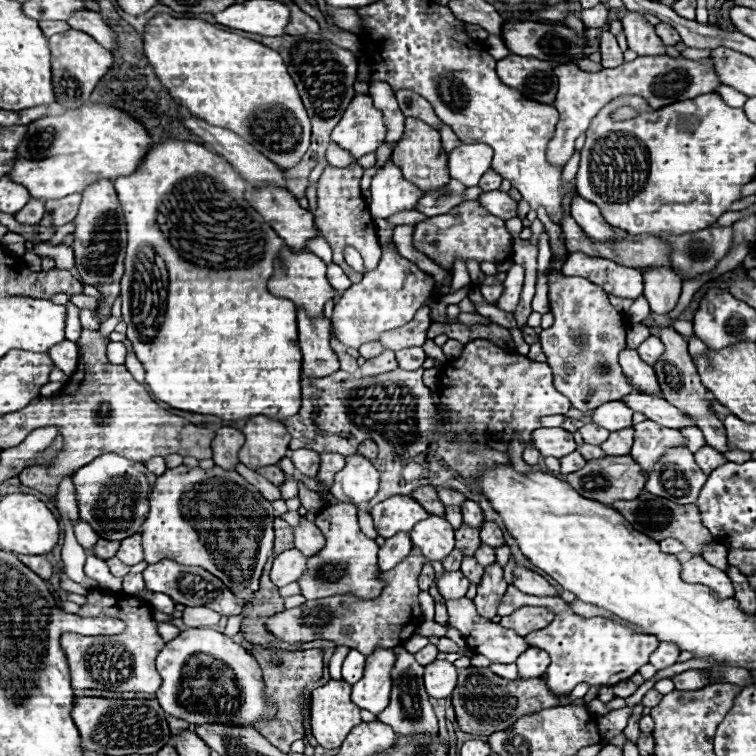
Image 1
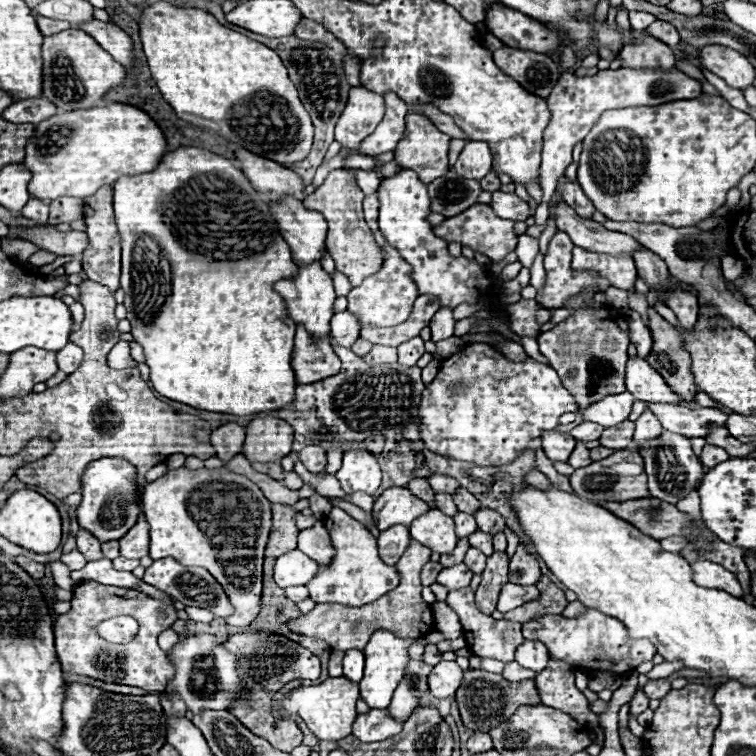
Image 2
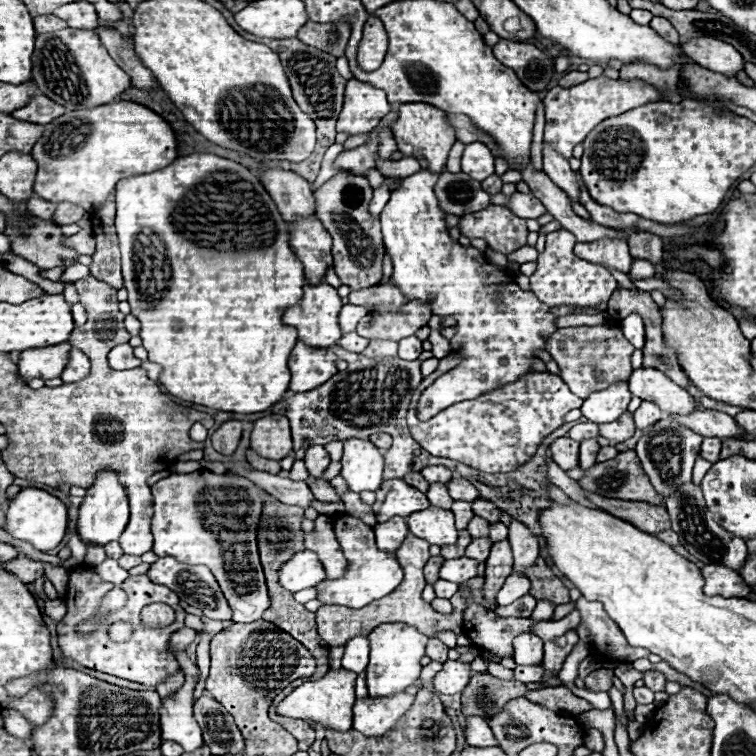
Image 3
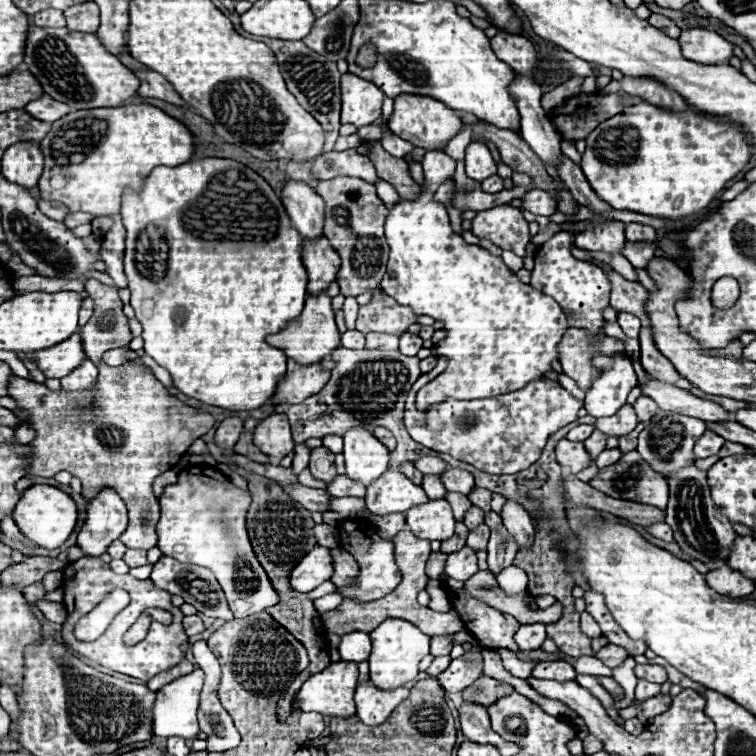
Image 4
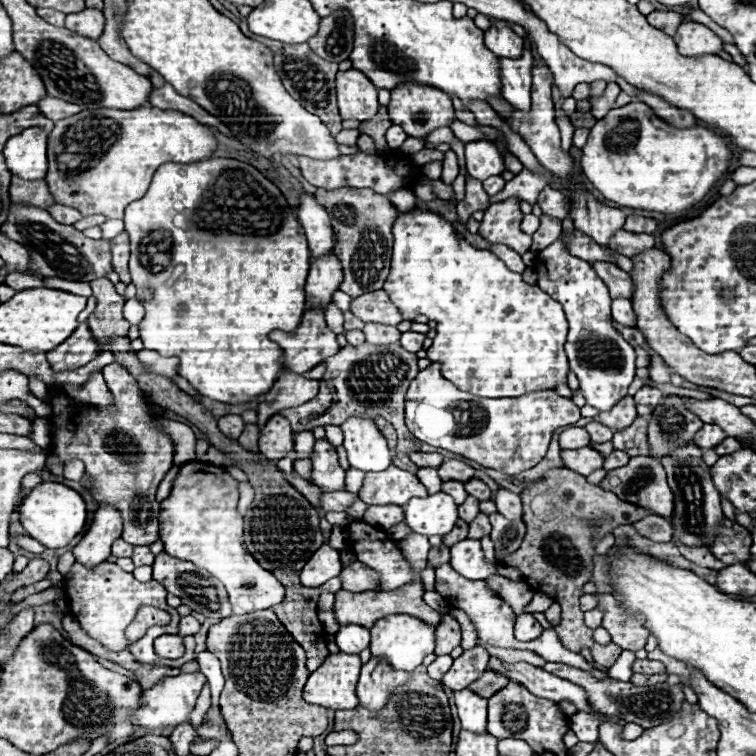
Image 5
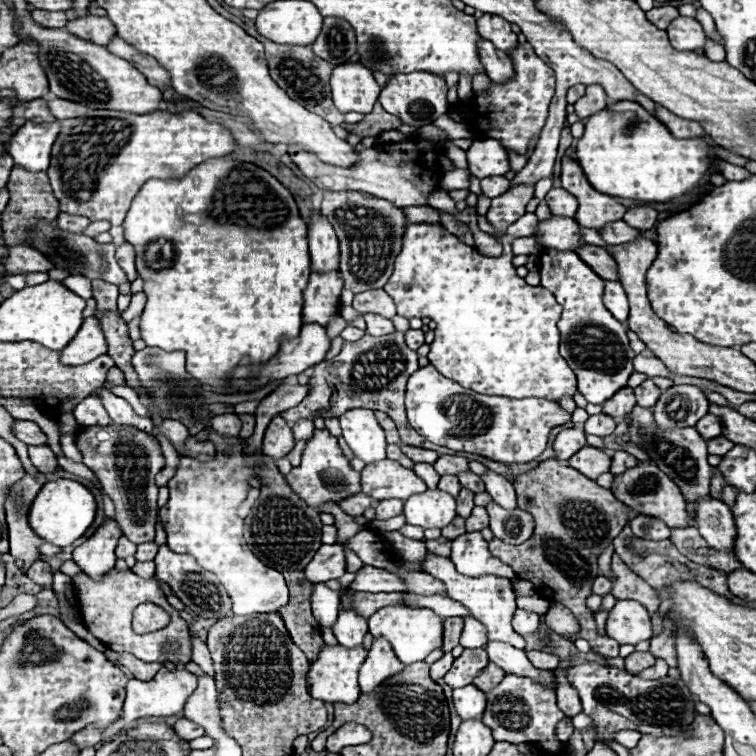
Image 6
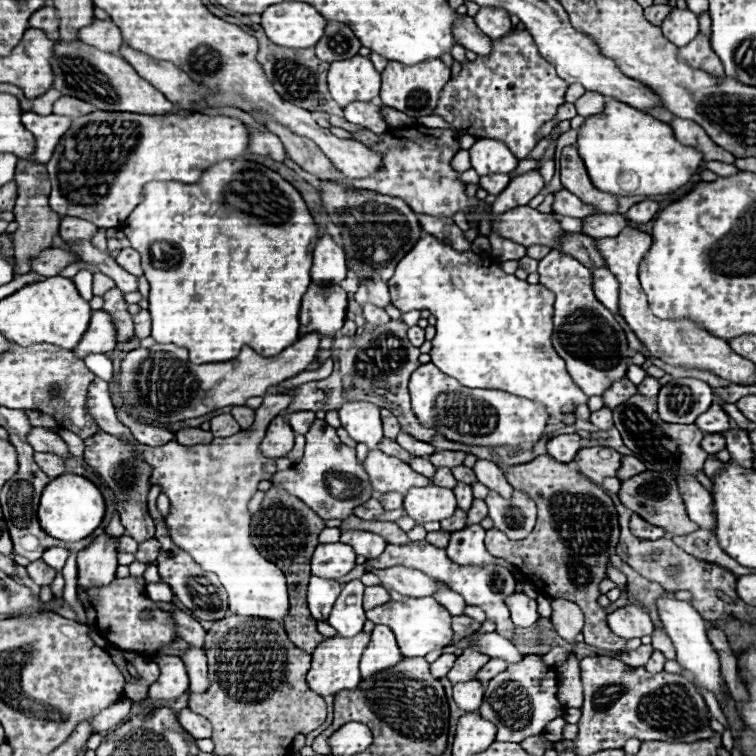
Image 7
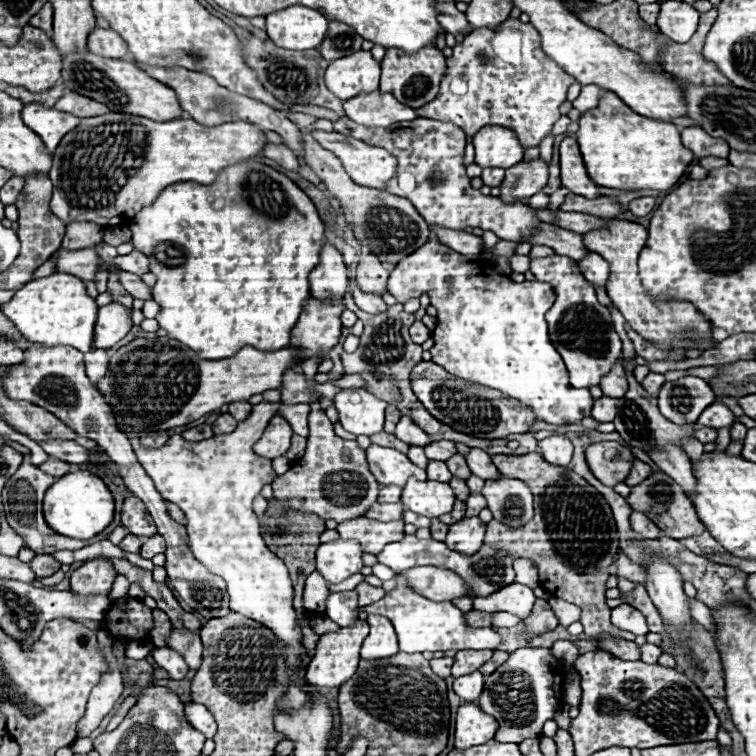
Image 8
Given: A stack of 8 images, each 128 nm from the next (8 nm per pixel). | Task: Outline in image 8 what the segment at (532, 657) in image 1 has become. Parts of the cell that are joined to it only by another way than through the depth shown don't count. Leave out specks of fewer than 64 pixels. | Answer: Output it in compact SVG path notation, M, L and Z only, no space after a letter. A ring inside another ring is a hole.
M510 584L510 588L502 588L502 592L494 592L486 600L474 600L474 610L480 612L512 612L520 618L526 618L534 606L534 592L524 584Z

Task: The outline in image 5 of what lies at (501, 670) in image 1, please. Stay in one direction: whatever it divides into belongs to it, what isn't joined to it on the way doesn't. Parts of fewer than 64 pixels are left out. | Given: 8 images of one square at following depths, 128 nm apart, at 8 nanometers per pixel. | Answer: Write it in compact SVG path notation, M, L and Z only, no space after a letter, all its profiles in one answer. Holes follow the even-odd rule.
M548 662L544 666L544 670L584 688L588 704L594 712L604 714L604 716L616 716L620 720L634 722L642 728L654 728L658 724L664 724L670 718L674 718L680 712L682 702L684 702L684 692L682 692L684 686L682 684L670 686L670 684L662 682L662 684L656 684L654 688L638 688L632 682L620 682L620 680L614 680L614 678L602 678L600 680L600 678L594 678L590 672L584 672L580 668L566 666L566 664L556 664L556 662Z

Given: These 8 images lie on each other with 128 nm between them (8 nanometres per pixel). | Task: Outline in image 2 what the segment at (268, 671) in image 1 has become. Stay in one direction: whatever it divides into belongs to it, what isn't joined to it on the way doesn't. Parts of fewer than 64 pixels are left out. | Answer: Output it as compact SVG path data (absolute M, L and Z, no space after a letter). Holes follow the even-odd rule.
M246 628L242 634L232 634L224 642L224 648L234 652L238 660L238 676L242 676L244 690L248 694L248 700L242 704L234 704L230 712L256 736L262 736L268 740L274 748L282 752L292 752L302 742L302 732L298 730L296 722L292 720L280 720L272 716L272 696L290 680L316 680L320 676L320 660L300 644L288 640L282 634L272 634L266 630L254 630Z

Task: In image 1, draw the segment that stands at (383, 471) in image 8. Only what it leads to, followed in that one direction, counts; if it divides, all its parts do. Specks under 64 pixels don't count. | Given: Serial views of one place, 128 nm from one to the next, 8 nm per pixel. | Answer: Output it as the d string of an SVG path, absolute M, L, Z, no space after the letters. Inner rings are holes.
M392 496L390 500L376 504L370 514L378 536L384 538L394 536L396 532L410 532L420 520L430 516L412 496Z

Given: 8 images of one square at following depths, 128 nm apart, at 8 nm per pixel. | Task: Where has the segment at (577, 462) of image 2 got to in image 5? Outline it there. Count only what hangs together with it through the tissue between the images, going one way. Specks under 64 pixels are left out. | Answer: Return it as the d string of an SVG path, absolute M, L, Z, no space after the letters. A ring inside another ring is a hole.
M588 422L586 430L588 430L592 442L608 442L608 440L612 440L612 434L614 434L614 432L610 432L610 428L606 428L598 422Z

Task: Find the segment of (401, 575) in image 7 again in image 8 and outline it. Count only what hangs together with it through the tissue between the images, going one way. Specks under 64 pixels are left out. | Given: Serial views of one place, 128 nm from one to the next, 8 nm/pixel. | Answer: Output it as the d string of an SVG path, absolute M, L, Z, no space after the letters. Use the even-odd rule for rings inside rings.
M416 566L400 574L406 576L410 588L436 602L450 602L454 598L470 596L470 592L466 592L464 580L458 574L446 572L442 568Z

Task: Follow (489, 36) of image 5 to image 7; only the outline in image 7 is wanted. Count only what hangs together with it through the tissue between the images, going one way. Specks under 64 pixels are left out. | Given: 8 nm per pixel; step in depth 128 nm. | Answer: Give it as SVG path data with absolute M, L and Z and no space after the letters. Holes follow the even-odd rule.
M480 8L474 16L474 22L492 40L506 36L512 28L508 12L504 8Z

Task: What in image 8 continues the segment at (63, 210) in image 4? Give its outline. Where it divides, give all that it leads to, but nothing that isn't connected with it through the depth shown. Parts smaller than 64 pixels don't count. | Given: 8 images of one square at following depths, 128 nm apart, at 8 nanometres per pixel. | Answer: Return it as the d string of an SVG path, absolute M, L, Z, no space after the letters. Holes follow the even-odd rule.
M74 222L66 226L66 236L62 242L64 250L84 250L92 248L102 242L102 228L96 224L86 224L86 222Z

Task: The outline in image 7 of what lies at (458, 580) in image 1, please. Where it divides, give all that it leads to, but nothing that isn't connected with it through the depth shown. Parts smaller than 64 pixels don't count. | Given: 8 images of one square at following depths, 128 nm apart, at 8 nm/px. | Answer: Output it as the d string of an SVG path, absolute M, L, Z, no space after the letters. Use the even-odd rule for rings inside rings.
M472 524L462 528L462 532L452 532L450 542L446 546L448 556L456 564L488 564L494 562L494 556L490 556L484 548L484 528L480 524Z

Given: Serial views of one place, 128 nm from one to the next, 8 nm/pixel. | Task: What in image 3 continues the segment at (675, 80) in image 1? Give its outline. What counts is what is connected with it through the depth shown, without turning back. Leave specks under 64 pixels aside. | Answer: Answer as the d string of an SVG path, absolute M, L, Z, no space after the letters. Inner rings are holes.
M594 78L586 80L578 86L572 88L552 88L546 98L546 132L544 132L544 142L550 144L554 150L558 150L564 158L572 158L572 148L588 136L588 132L598 126L602 120L610 116L618 116L622 112L628 112L632 108L638 108L646 102L658 102L662 100L660 92L640 80L632 82L622 82L622 80L610 80L610 78Z

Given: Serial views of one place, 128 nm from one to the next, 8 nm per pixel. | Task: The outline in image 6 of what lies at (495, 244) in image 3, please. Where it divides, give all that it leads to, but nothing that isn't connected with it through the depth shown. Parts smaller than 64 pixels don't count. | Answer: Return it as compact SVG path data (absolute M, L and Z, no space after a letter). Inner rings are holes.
M514 184L508 192L492 200L486 218L498 230L498 236L504 236L506 228L526 214L526 204L532 198L534 198L534 184ZM516 238L514 242L512 242L512 250L514 250L514 254L518 256L518 254L538 254L538 244L534 242L534 238Z

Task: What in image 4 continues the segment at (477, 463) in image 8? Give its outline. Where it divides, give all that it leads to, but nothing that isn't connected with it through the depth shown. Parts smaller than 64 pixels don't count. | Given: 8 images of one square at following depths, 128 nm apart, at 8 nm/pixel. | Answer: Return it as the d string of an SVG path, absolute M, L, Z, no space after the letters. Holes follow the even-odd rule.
M506 500L500 516L502 516L502 522L508 528L508 532L516 538L518 546L528 546L530 540L534 540L534 524L530 522L532 518L520 504Z

